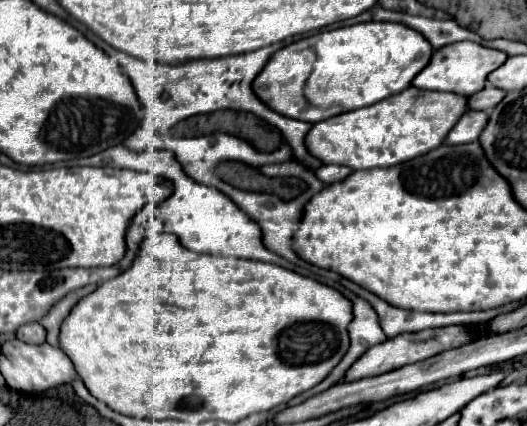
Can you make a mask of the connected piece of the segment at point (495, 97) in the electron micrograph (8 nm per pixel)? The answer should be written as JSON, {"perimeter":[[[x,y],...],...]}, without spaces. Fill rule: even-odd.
{"perimeter":[[[487,84],[483,90],[479,90],[477,94],[469,96],[469,108],[471,110],[491,110],[503,100],[503,96],[505,96],[503,90]]]}

